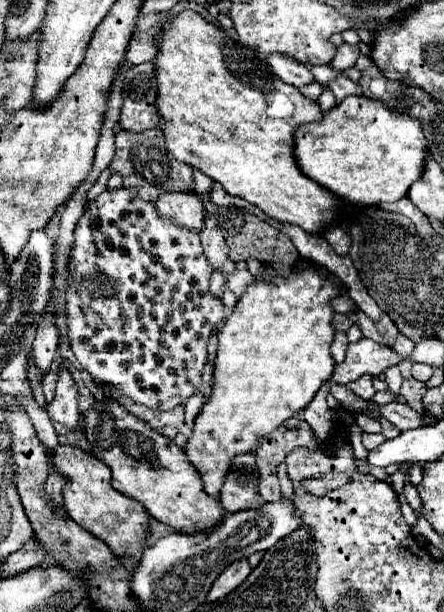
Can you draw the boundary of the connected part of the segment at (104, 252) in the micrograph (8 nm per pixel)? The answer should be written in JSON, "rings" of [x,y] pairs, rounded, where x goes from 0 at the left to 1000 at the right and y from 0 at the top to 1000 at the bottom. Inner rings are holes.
{"rings":[[[279,306],[257,309],[257,312],[239,309],[221,325],[198,332],[189,351],[180,355],[180,361],[167,374],[167,404],[162,404],[158,423],[153,423],[153,466],[144,472],[144,479],[149,479],[149,534],[153,534],[149,551],[153,551],[153,560],[158,560],[158,570],[167,574],[180,596],[212,619],[221,619],[243,639],[252,639],[252,632],[257,632],[270,642],[302,652],[306,658],[320,658],[320,662],[333,662],[333,665],[360,668],[360,672],[383,672],[396,662],[410,662],[455,626],[455,600],[468,590],[468,574],[464,574],[468,554],[473,554],[482,534],[495,531],[500,521],[505,521],[500,489],[491,482],[473,479],[473,446],[477,446],[477,433],[455,410],[446,377],[396,368],[383,358],[360,355],[347,332],[324,328],[297,309],[279,309]]]}

